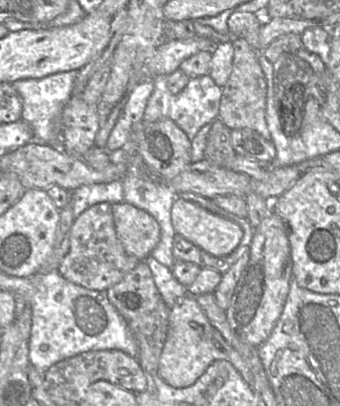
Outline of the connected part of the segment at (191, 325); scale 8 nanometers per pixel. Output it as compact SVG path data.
M187 294L178 298L169 315L168 334L160 356L158 374L170 386L185 388L194 384L207 367L216 360L229 361L252 387L253 376L249 366L210 323L198 304L196 296Z

